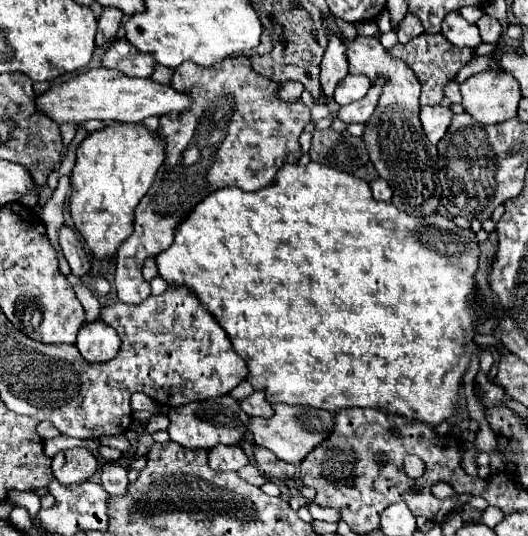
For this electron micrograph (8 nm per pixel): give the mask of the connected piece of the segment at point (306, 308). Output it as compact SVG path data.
M309 163L307 167L283 165L277 171L275 181L269 187L263 187L255 193L245 193L235 187L217 189L215 193L205 197L193 213L189 213L189 217L177 227L171 247L159 253L155 261L159 275L167 279L167 283L185 283L199 295L201 303L215 315L217 323L227 331L233 349L247 361L249 383L255 391L263 389L271 405L305 405L315 409L327 409L331 413L337 413L339 409L347 407L371 407L437 427L443 421L461 413L459 391L463 387L461 383L469 369L471 355L479 357L479 367L483 373L487 373L493 365L493 355L473 341L477 335L477 327L483 321L491 319L497 311L495 305L489 301L473 301L477 289L475 273L479 269L479 241L475 237L477 235L471 229L457 227L453 223L453 217L441 215L439 211L429 213L427 217L411 217L399 211L393 203L375 201L367 181L335 171L327 165Z

